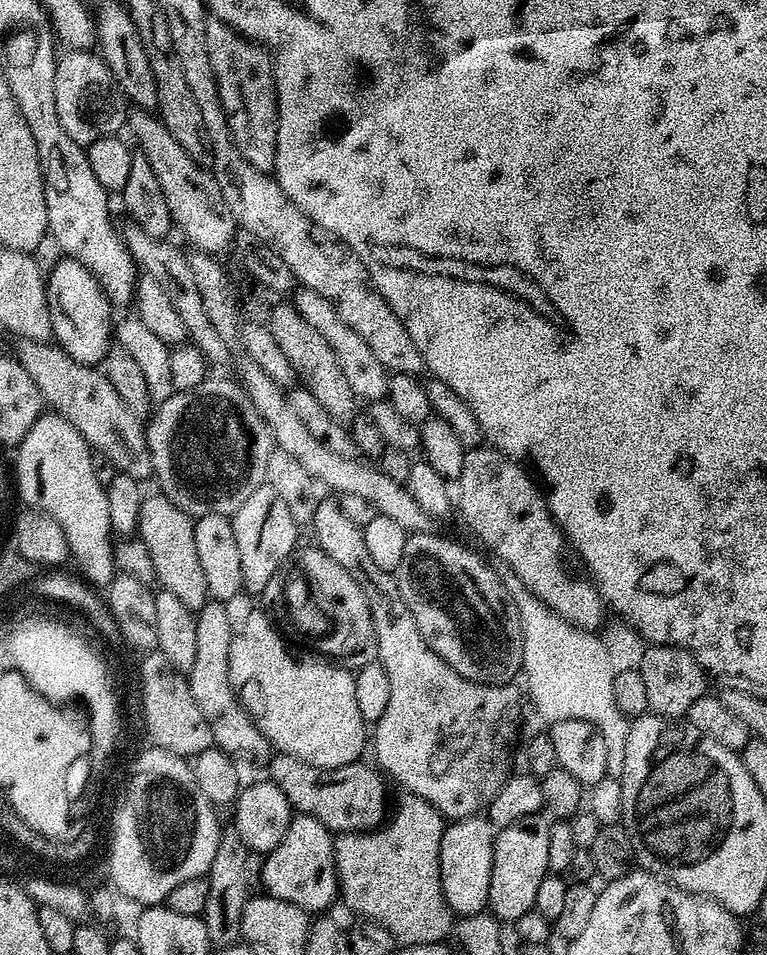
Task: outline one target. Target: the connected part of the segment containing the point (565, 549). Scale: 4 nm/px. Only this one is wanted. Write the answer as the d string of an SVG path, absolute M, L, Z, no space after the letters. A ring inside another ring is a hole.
M491 446L467 449L462 462L462 474L458 481L458 487L460 487L458 512L464 515L464 520L472 527L473 534L493 552L493 557L506 562L506 566L510 566L510 570L514 570L514 574L522 578L524 585L547 608L557 612L575 628L596 632L599 624L604 620L604 612L606 613L604 597L596 589L595 583L586 575L575 551L566 543L566 537L560 531L560 525L556 523L552 517L552 511L548 509L545 493L538 487L537 481L531 475L528 477L524 471L525 469L515 460L508 459Z

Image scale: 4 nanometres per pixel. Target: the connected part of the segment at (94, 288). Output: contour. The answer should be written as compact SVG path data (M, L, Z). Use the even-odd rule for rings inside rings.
M60 258L53 266L52 273L47 273L46 287L55 343L79 364L103 365L106 350L114 342L114 308L100 289L94 274L90 274L90 270L76 260Z

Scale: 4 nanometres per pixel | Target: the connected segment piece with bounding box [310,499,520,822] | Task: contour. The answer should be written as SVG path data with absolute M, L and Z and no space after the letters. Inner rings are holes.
M321 499L317 503L310 531L316 535L315 547L334 558L334 562L338 562L338 566L342 566L342 570L346 570L346 574L358 582L362 594L366 594L366 602L370 602L374 634L378 638L378 663L390 678L390 703L382 713L382 718L374 724L375 763L389 777L392 775L404 792L412 792L430 802L430 806L437 808L445 821L465 820L467 816L483 813L513 771L512 743L520 732L520 696L515 692L515 687L512 684L479 684L462 678L462 674L453 670L429 646L426 638L422 638L422 630L418 630L418 622L414 622L414 614L410 614L398 590L395 575L375 564L367 550L363 528L346 518L335 499Z

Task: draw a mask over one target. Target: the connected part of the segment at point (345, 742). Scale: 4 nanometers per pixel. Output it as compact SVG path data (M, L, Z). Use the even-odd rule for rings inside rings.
M263 611L260 612L250 613L245 618L244 625L235 629L230 642L230 682L241 706L248 711L258 730L262 730L277 753L293 756L304 764L319 768L337 768L357 763L363 757L360 755L364 752L366 721L362 714L358 714L353 673L339 663L312 654L295 656L288 649L289 641L280 629Z

